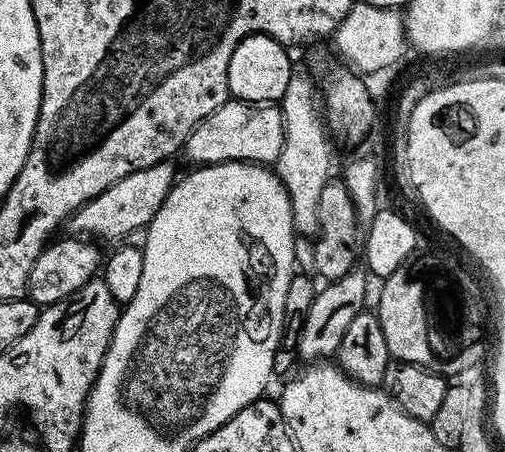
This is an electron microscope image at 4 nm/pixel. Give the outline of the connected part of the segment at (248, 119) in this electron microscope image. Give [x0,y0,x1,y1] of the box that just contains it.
[183,99,284,166]

